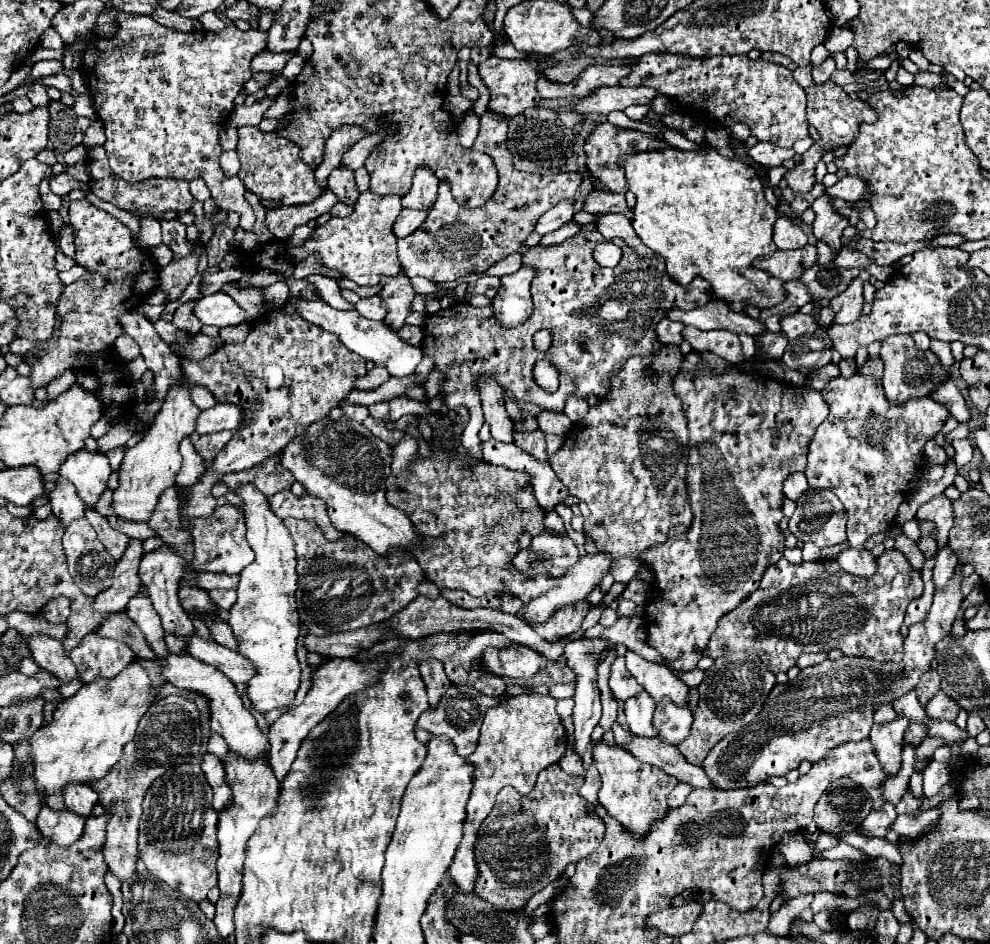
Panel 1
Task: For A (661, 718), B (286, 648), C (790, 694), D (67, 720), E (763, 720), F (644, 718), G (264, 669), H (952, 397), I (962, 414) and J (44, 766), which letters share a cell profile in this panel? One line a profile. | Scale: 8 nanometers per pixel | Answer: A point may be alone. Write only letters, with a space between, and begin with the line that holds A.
A
B G
C E
D J
F
H I

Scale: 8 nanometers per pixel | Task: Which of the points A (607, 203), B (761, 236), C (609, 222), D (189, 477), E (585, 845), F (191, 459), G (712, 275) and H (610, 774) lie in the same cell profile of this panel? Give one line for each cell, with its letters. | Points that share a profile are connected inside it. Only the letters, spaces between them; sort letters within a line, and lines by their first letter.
A
B G
C
D F
E
H

